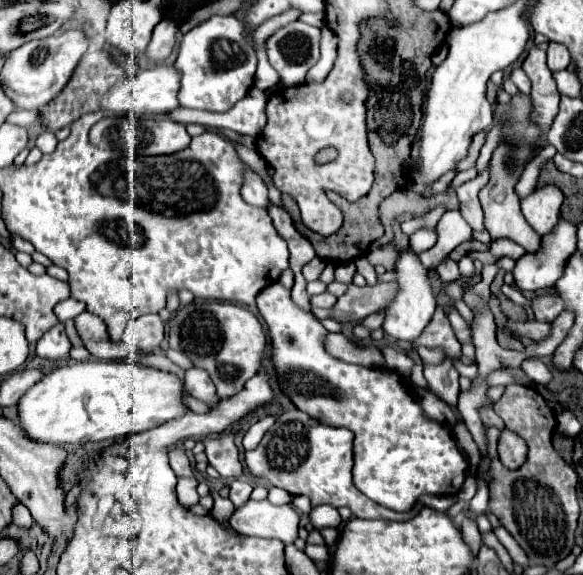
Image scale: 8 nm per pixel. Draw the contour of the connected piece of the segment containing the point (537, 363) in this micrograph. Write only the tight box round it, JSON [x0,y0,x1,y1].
[521,359,551,385]

